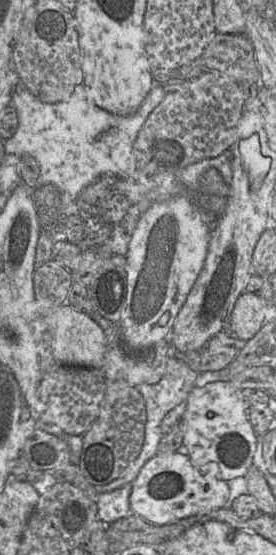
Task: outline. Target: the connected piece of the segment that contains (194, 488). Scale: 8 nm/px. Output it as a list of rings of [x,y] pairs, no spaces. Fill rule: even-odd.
[[[185,449],[169,454],[156,454],[141,468],[132,483],[131,513],[145,520],[164,525],[212,510],[226,507],[230,489],[226,481],[202,473],[195,467]]]

